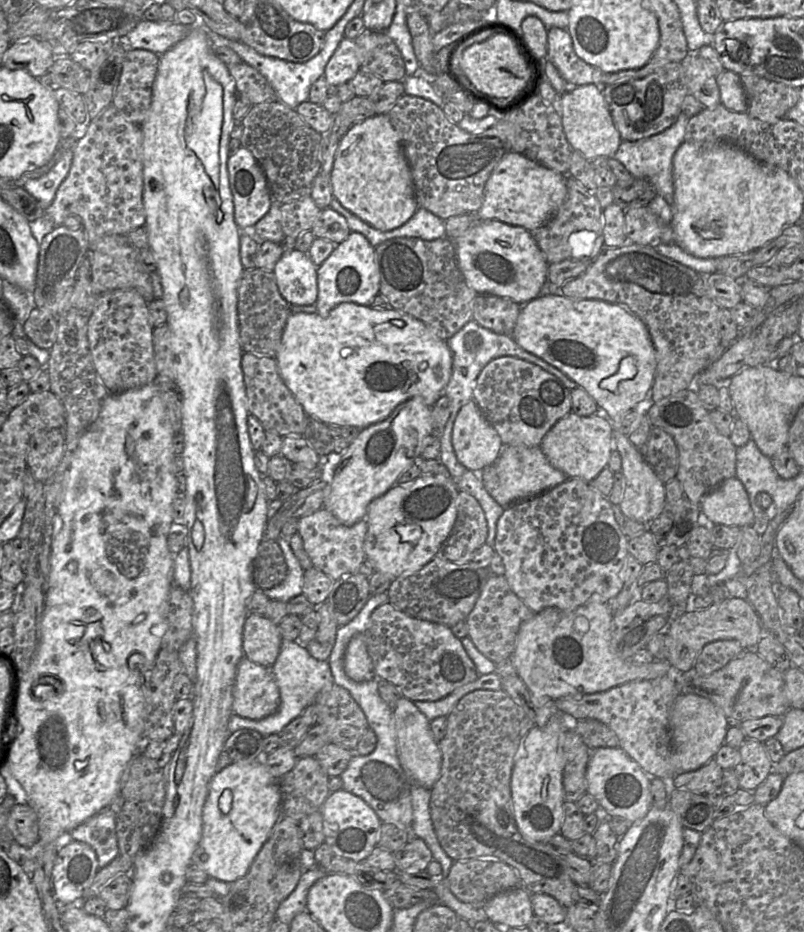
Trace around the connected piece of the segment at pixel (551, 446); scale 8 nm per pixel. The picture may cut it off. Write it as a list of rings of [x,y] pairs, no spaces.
[[[573,412],[560,419],[544,436],[540,445],[549,463],[568,478],[593,480],[606,466],[611,455],[612,425],[597,414],[579,416]]]

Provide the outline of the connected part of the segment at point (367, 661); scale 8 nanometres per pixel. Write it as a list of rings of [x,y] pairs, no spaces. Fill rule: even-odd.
[[[355,634],[349,641],[344,655],[344,672],[355,682],[369,681],[375,677],[365,634]]]

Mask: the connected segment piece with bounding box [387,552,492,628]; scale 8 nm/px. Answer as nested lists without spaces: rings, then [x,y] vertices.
[[[440,552],[423,568],[393,580],[388,590],[389,603],[406,615],[452,627],[465,621],[492,573],[471,561],[458,564],[446,560]]]

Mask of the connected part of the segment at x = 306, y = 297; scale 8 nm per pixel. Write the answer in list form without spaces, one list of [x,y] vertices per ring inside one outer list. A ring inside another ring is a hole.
[[[297,249],[285,253],[273,270],[282,297],[291,305],[316,304],[318,275],[308,253]]]

